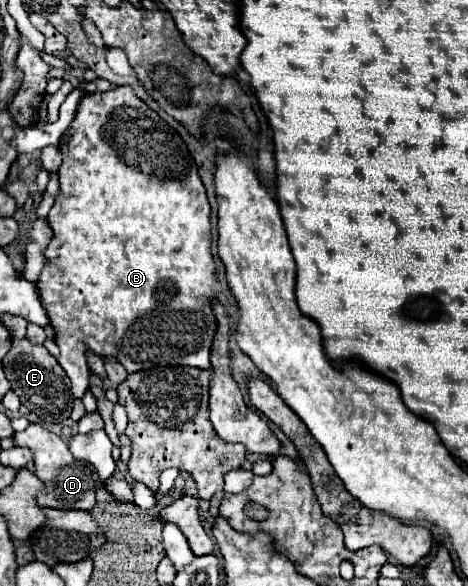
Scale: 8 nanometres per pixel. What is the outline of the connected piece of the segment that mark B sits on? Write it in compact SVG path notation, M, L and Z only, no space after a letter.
M116 87L110 91L96 91L86 93L76 109L76 117L64 133L60 143L62 151L62 165L58 169L60 177L60 193L56 195L56 203L52 205L46 221L52 229L52 239L42 251L46 257L46 265L36 281L42 307L48 313L50 325L56 331L56 345L60 347L58 363L66 371L68 379L72 381L72 395L82 399L88 389L88 369L86 369L86 351L92 351L104 359L116 359L124 365L128 373L146 371L160 365L190 365L198 369L210 369L210 345L216 333L216 317L212 315L210 301L214 299L212 283L214 283L214 269L216 263L212 259L212 235L210 235L210 203L206 199L204 185L198 177L198 169L194 159L190 157L184 141L180 135L168 127L168 123L154 113L144 101L140 101L130 87Z

